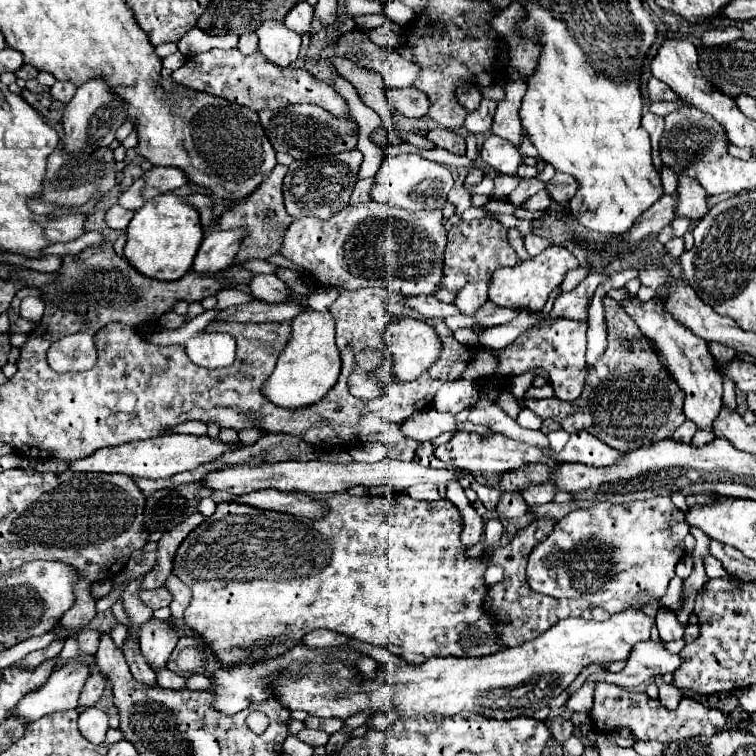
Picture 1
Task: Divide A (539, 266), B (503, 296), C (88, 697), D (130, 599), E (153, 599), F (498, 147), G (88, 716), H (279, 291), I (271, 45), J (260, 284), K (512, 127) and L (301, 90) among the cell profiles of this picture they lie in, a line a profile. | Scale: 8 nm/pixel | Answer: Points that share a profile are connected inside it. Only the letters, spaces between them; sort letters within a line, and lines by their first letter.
A B
C
D
E
F
G
H J
I
K
L

